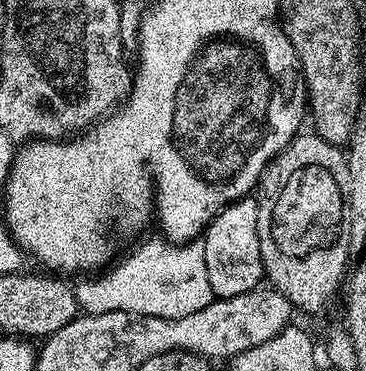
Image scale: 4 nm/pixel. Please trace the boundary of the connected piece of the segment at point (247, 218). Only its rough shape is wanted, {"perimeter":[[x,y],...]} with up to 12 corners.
{"perimeter":[[256,197],[221,211],[203,231],[217,298],[262,285]]}

